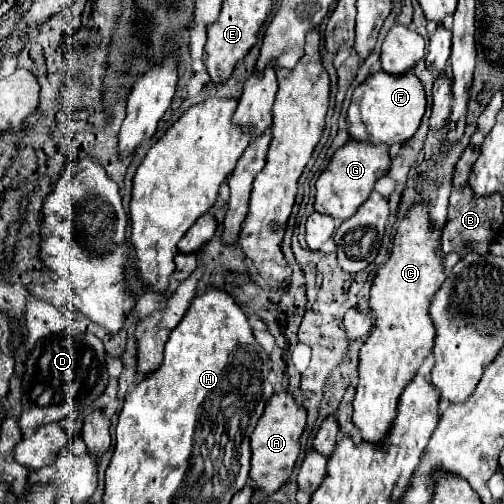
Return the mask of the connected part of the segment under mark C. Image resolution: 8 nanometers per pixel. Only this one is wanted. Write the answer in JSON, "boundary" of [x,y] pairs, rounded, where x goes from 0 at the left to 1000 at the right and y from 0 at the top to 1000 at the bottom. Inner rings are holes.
{"boundary":[[[847,405],[819,409],[812,417],[808,433],[788,452],[776,512],[752,532],[752,540],[740,556],[740,567],[736,567],[732,607],[744,627],[744,651],[732,663],[732,671],[720,683],[716,702],[712,702],[712,766],[708,766],[708,782],[704,782],[704,798],[700,798],[700,841],[716,857],[720,873],[740,885],[764,881],[764,873],[780,849],[780,837],[788,829],[792,790],[796,790],[804,766],[827,746],[827,734],[857,698],[863,651],[851,631],[851,607],[855,607],[859,583],[875,567],[875,556],[883,556],[875,512],[863,504],[863,496],[871,492],[871,468],[875,468],[875,460],[863,460],[851,452]],[[720,706],[740,714],[744,722],[720,722]]]}

